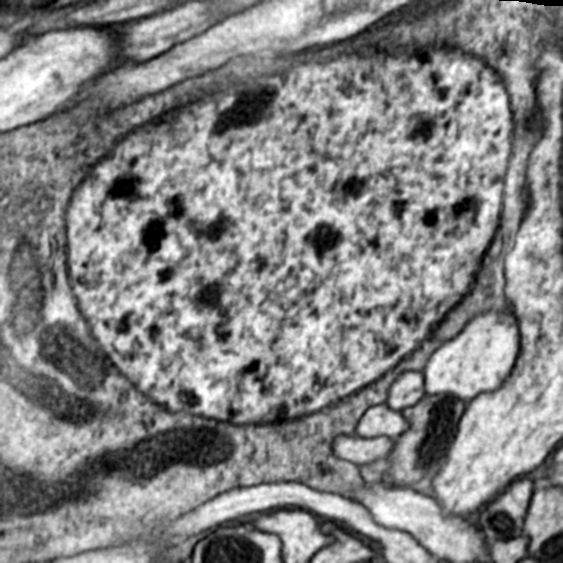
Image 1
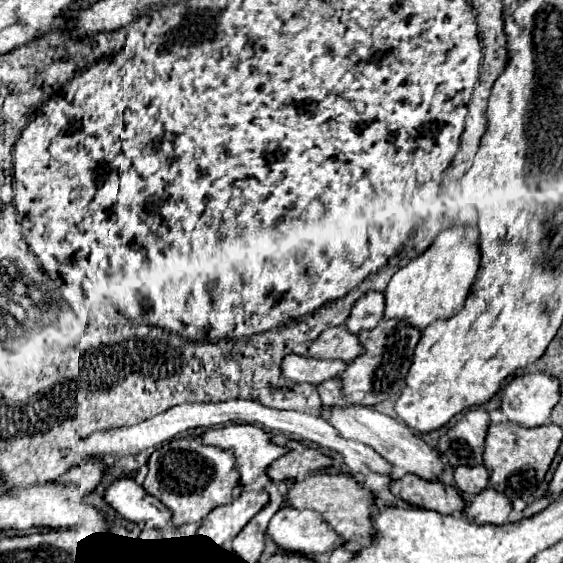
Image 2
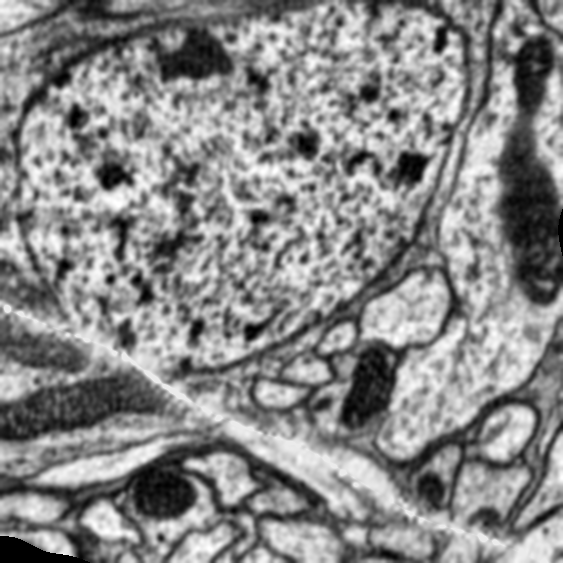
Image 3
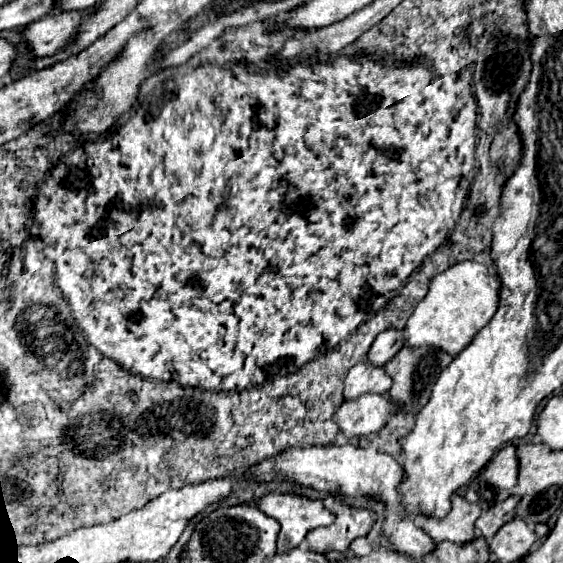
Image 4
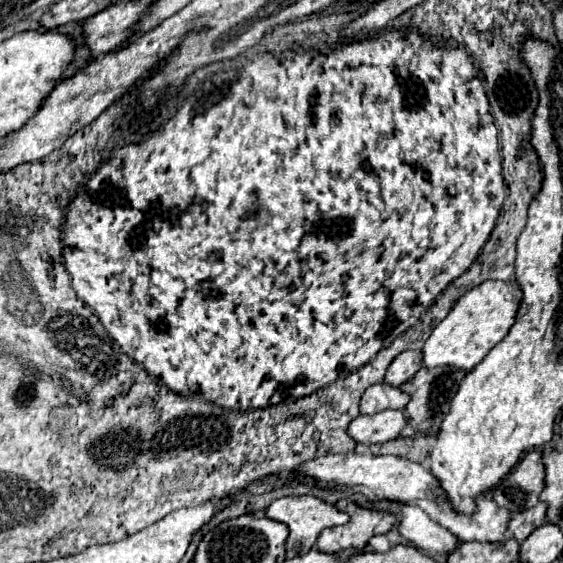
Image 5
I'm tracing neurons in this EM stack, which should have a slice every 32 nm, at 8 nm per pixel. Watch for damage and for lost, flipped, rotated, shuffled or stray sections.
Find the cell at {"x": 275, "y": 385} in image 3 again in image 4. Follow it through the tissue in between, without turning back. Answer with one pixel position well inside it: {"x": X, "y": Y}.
{"x": 368, "y": 416}

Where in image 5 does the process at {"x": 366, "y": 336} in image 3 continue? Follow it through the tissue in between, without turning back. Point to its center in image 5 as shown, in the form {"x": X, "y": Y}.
{"x": 482, "y": 319}

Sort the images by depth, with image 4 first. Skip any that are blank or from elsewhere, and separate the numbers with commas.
4, 5, 1, 2, 3

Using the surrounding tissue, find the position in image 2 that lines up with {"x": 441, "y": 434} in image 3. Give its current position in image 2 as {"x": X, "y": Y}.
{"x": 462, "y": 403}

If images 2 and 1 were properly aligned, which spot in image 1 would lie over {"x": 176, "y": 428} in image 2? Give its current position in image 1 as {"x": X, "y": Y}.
{"x": 222, "y": 514}

